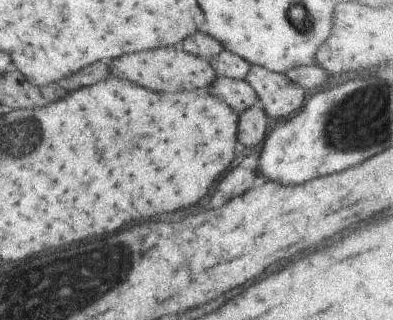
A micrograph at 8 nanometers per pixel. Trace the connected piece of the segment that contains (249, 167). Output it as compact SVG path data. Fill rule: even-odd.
M263 143L255 145L255 148L246 148L239 154L239 162L233 162L231 170L217 182L217 190L223 192L227 198L239 196L249 188L261 186L265 180L257 176L257 146L261 148Z

